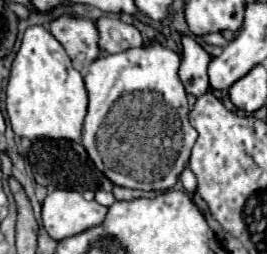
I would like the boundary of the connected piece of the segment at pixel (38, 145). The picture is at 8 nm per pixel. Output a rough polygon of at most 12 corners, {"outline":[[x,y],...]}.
{"outline":[[35,141],[29,163],[47,189],[105,189],[117,201],[155,197],[113,185],[83,145]]}

